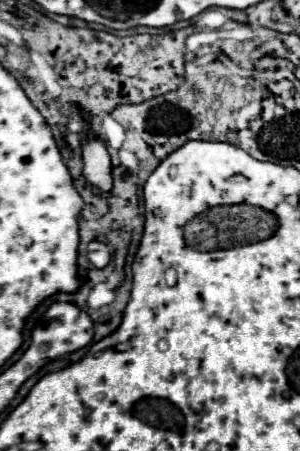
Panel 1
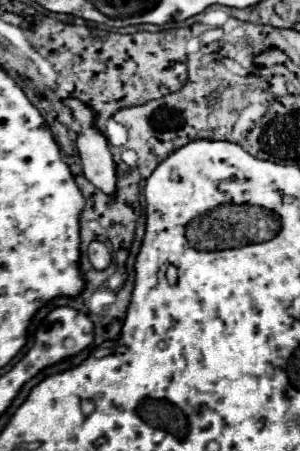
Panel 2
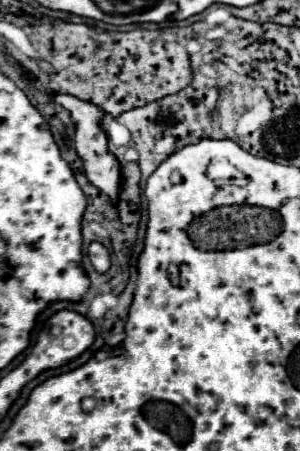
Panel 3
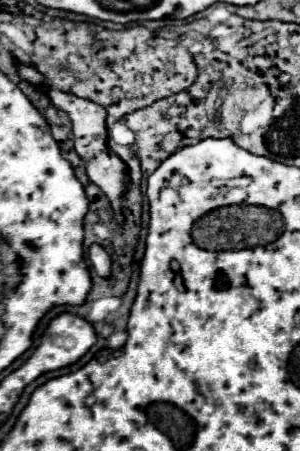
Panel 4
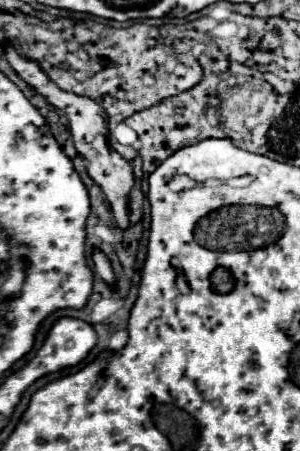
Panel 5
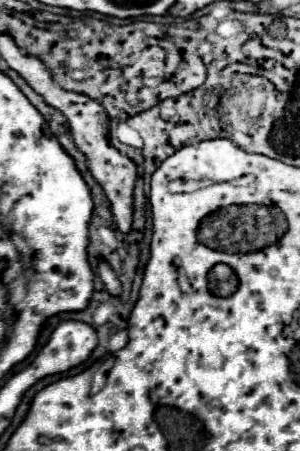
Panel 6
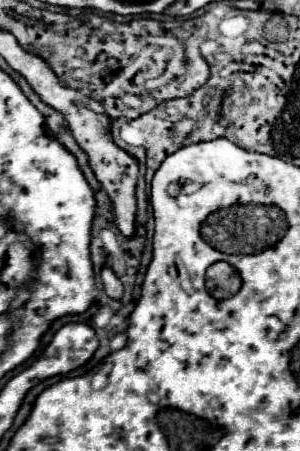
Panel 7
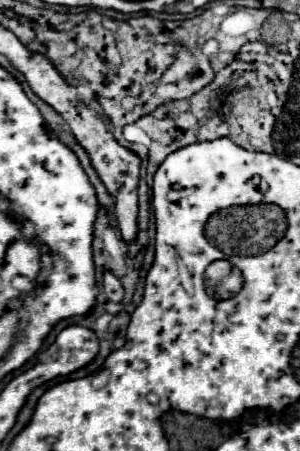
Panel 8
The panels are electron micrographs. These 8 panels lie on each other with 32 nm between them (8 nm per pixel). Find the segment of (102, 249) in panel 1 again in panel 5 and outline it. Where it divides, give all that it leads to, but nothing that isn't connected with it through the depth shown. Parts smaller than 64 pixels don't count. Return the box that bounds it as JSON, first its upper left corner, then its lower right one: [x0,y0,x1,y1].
[92,248,117,287]

